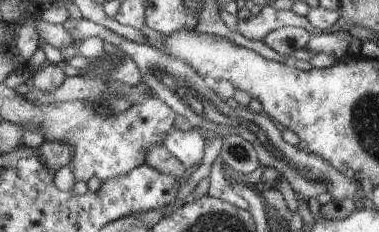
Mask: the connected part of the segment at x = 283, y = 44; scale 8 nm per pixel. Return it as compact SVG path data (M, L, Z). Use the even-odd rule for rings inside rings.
M282 26L282 28L270 31L262 41L279 54L292 55L296 50L305 49L313 35L306 28Z

